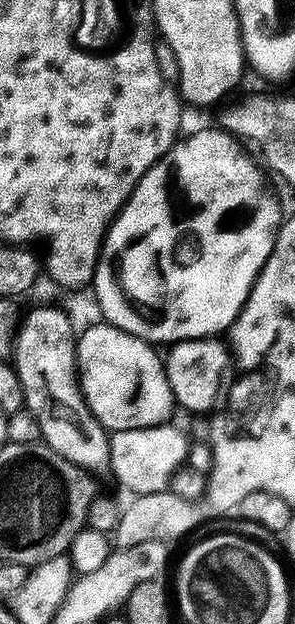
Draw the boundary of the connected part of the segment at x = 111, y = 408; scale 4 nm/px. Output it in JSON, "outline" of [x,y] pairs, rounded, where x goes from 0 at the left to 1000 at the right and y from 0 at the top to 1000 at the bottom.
{"outline":[[[342,521],[298,524],[292,535],[258,542],[264,615],[312,667],[363,692],[553,681],[597,657],[597,646],[532,559],[407,526]]]}

